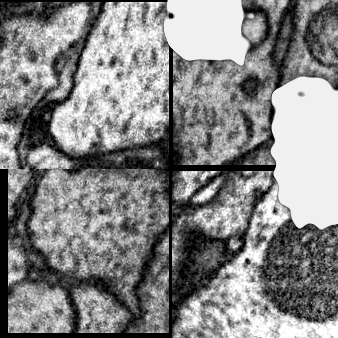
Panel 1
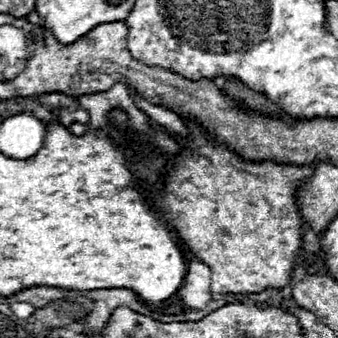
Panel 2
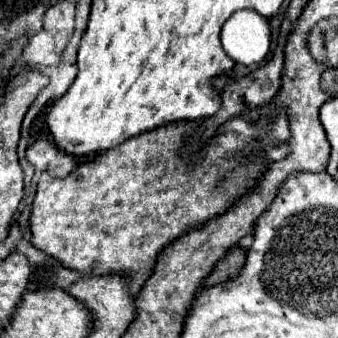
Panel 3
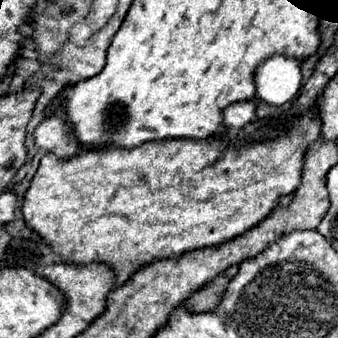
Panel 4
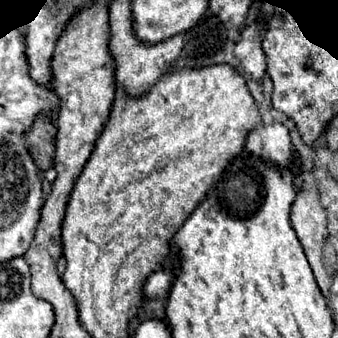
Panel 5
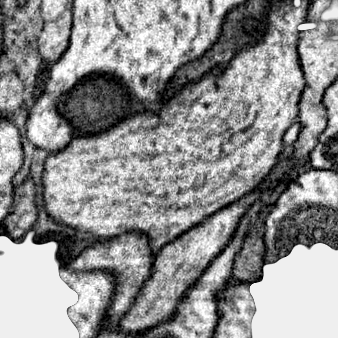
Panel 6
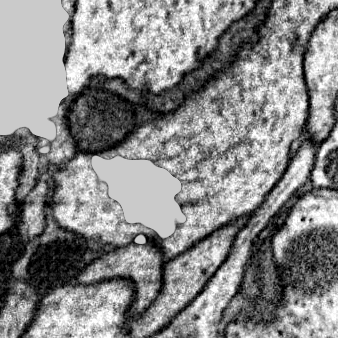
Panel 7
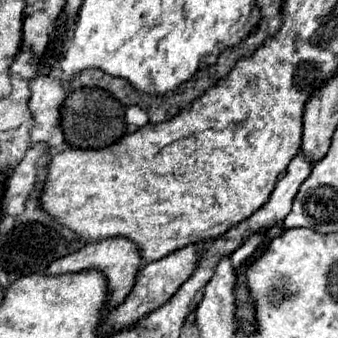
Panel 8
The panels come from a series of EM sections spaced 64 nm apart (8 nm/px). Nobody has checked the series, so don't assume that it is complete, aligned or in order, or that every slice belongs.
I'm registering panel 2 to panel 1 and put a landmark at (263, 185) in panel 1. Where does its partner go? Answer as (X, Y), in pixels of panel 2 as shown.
(159, 78)

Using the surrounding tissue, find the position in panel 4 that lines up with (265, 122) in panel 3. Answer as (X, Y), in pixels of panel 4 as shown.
(272, 163)

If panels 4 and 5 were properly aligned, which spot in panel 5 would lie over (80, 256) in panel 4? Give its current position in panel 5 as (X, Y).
(165, 73)

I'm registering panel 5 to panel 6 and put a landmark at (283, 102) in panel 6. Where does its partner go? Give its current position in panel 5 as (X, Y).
(83, 291)

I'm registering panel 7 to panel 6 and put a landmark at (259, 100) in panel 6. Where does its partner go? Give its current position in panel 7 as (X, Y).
(263, 116)

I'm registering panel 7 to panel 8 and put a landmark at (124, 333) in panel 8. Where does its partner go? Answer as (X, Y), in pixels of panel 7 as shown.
(169, 326)

